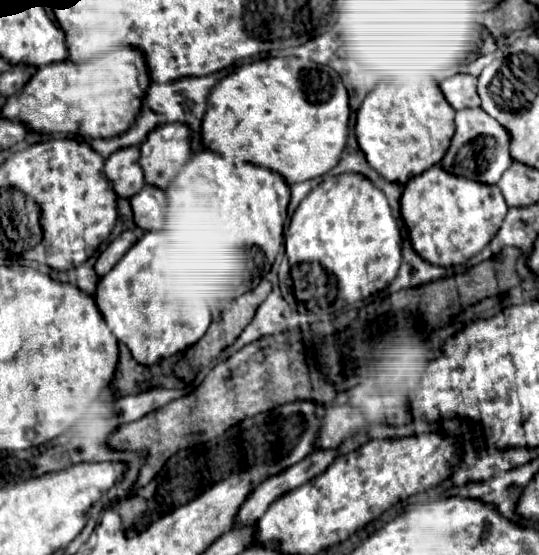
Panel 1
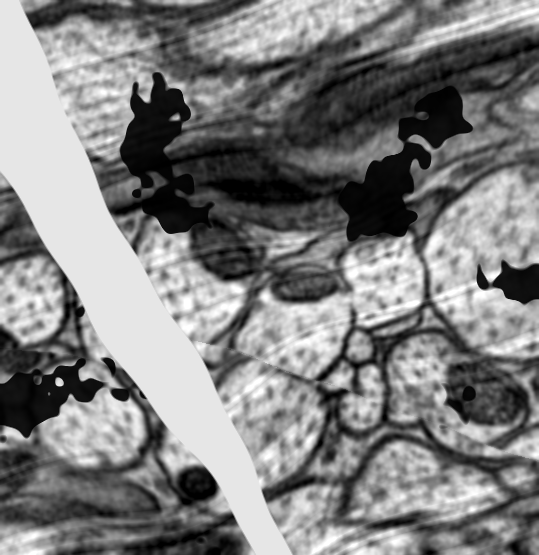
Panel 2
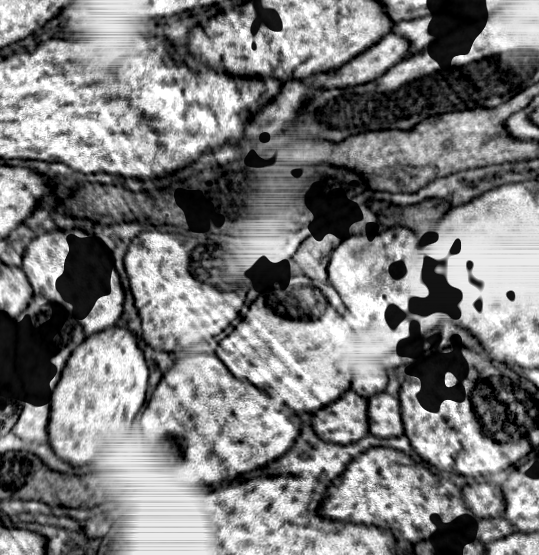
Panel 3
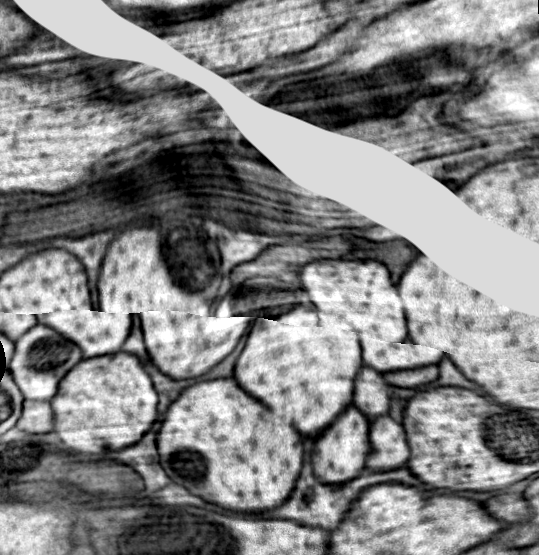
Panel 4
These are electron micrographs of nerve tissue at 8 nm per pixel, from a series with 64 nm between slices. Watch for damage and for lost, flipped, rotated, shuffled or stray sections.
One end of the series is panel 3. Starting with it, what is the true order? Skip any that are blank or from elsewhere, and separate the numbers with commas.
3, 2, 4, 1

